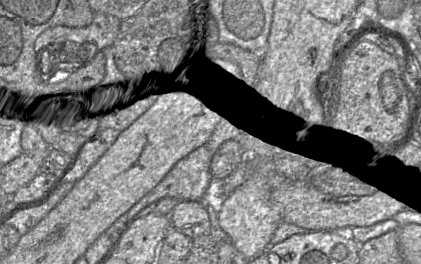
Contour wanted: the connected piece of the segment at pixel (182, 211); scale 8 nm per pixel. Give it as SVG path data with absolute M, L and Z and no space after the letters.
M180 201L169 215L172 226L193 239L208 234L210 218L198 201Z

